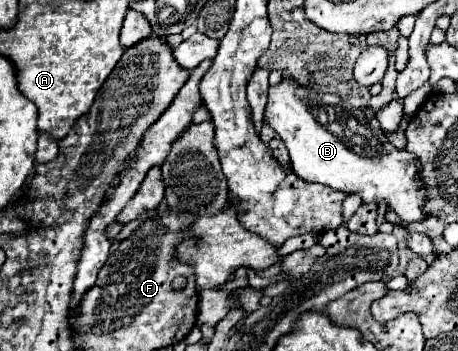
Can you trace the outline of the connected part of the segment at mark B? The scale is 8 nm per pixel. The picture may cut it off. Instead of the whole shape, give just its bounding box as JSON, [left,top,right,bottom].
[266,79,428,223]

